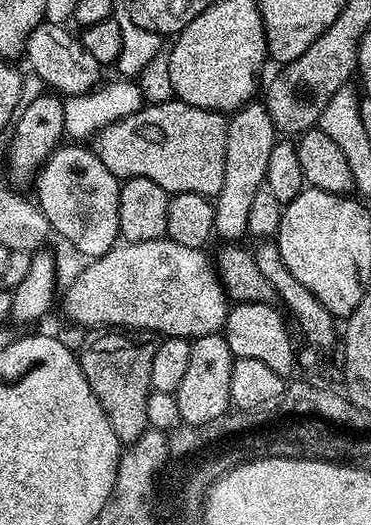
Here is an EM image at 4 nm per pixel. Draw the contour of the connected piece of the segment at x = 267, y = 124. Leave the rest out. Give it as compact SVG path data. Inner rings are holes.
M250 101L239 110L232 112L227 119L227 165L223 165L223 189L215 196L213 229L221 241L241 241L246 238L249 226L247 217L255 202L255 193L265 186L267 161L271 149L279 141L277 126L271 121L264 102Z

